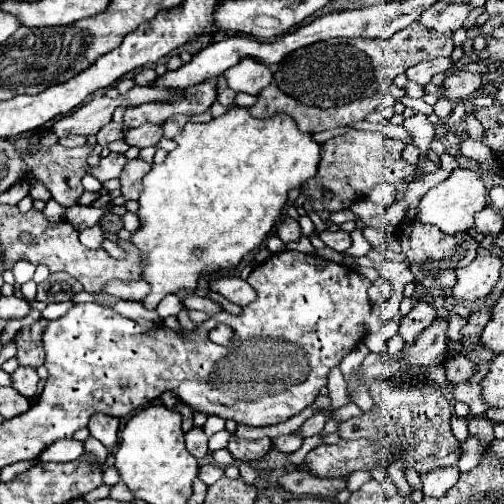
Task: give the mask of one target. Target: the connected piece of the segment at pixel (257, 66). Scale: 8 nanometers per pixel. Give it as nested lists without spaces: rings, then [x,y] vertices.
[[[242,59],[238,65],[230,67],[224,77],[228,87],[232,87],[236,93],[244,91],[250,95],[258,95],[266,85],[272,83],[272,71],[256,59]]]

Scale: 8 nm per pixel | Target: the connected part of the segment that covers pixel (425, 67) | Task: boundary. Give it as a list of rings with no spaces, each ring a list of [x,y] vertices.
[[[440,57],[440,59],[434,59],[434,61],[422,61],[414,67],[410,67],[406,71],[408,79],[418,83],[418,85],[426,85],[430,83],[430,79],[436,75],[436,73],[442,73],[446,69],[450,69],[454,65],[454,61],[450,57]]]

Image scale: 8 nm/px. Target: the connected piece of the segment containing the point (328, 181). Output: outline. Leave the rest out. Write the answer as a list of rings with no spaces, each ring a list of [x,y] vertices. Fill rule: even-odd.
[[[352,131],[348,135],[334,137],[324,143],[322,161],[318,165],[318,175],[312,177],[306,187],[306,195],[310,201],[320,199],[326,211],[344,209],[344,199],[356,201],[370,193],[370,189],[382,181],[400,183],[410,181],[414,175],[414,167],[408,165],[400,155],[405,148],[401,140],[384,137],[381,133],[372,131]],[[324,191],[334,193],[332,199],[324,199]]]

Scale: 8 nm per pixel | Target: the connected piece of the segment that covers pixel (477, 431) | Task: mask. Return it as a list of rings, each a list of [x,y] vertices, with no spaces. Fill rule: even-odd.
[[[470,417],[468,421],[470,421],[468,423],[470,435],[478,435],[482,441],[492,443],[494,433],[492,433],[492,421],[488,417]]]

